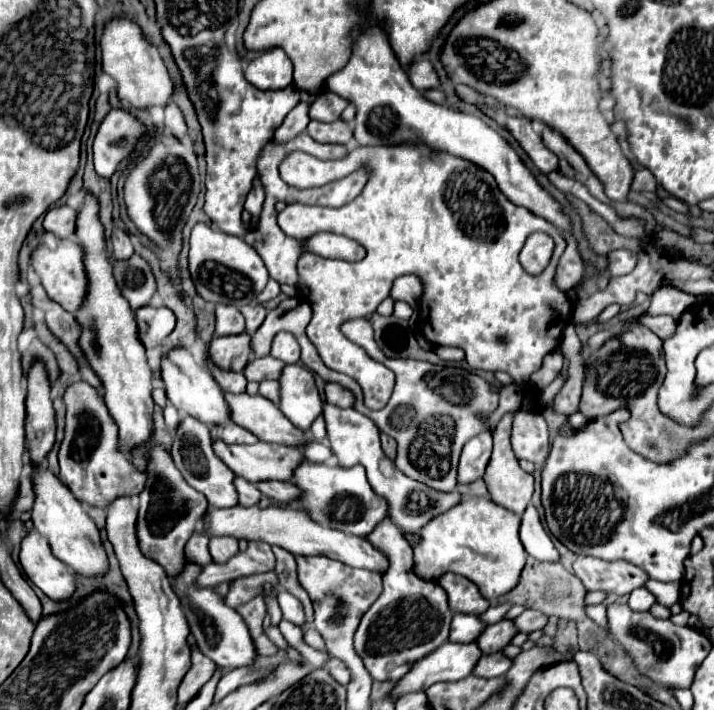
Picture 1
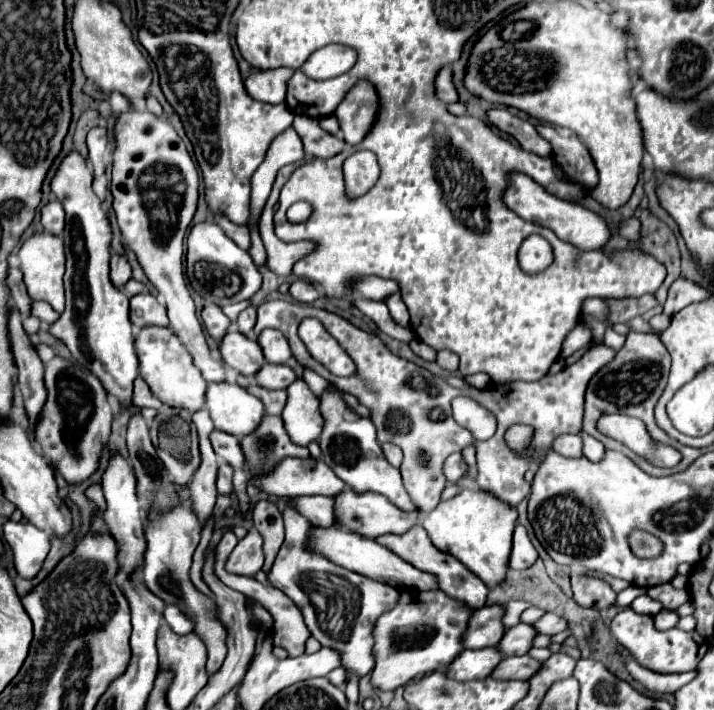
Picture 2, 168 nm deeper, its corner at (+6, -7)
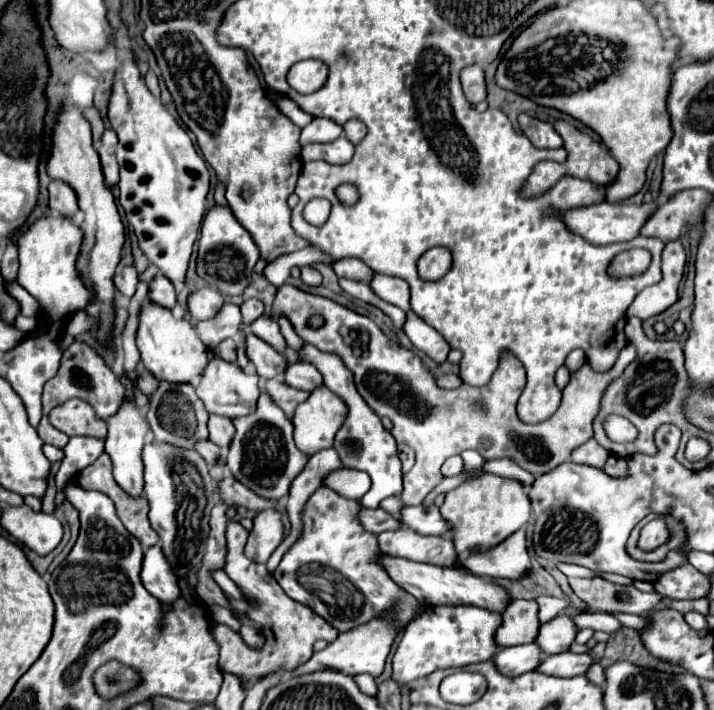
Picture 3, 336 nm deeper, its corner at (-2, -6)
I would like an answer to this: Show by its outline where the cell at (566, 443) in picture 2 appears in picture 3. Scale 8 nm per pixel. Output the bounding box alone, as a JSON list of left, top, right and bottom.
[572,438,608,468]

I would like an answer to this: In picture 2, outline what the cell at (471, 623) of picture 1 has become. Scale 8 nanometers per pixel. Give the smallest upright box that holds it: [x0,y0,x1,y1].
[462,605,504,649]

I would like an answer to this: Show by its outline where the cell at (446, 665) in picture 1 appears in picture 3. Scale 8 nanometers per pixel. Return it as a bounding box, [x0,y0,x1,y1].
[494,644,544,676]

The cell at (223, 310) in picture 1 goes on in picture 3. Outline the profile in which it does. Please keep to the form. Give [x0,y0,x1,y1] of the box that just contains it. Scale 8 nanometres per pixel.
[188,288,224,320]

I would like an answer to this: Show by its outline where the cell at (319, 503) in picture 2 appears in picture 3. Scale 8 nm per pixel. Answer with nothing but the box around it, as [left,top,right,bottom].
[360,508,402,534]

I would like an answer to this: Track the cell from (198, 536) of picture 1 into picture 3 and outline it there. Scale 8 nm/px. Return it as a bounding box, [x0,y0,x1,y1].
[146,380,208,448]

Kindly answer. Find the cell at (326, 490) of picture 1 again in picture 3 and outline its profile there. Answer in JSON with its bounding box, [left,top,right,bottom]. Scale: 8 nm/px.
[398,506,450,536]

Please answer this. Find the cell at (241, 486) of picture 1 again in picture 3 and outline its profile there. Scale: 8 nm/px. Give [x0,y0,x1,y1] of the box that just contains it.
[196,440,220,464]

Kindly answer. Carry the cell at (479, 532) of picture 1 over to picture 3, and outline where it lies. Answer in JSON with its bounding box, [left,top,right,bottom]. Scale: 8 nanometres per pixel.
[440,474,530,556]

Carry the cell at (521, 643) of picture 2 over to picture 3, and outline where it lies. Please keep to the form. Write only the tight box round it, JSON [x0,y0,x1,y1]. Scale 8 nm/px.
[536,616,578,654]

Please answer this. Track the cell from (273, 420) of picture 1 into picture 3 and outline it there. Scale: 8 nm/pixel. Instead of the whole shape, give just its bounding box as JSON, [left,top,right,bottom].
[196,352,260,418]

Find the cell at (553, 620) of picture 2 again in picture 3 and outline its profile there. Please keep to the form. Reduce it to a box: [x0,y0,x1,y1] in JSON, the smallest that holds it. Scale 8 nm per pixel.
[574,612,622,632]

